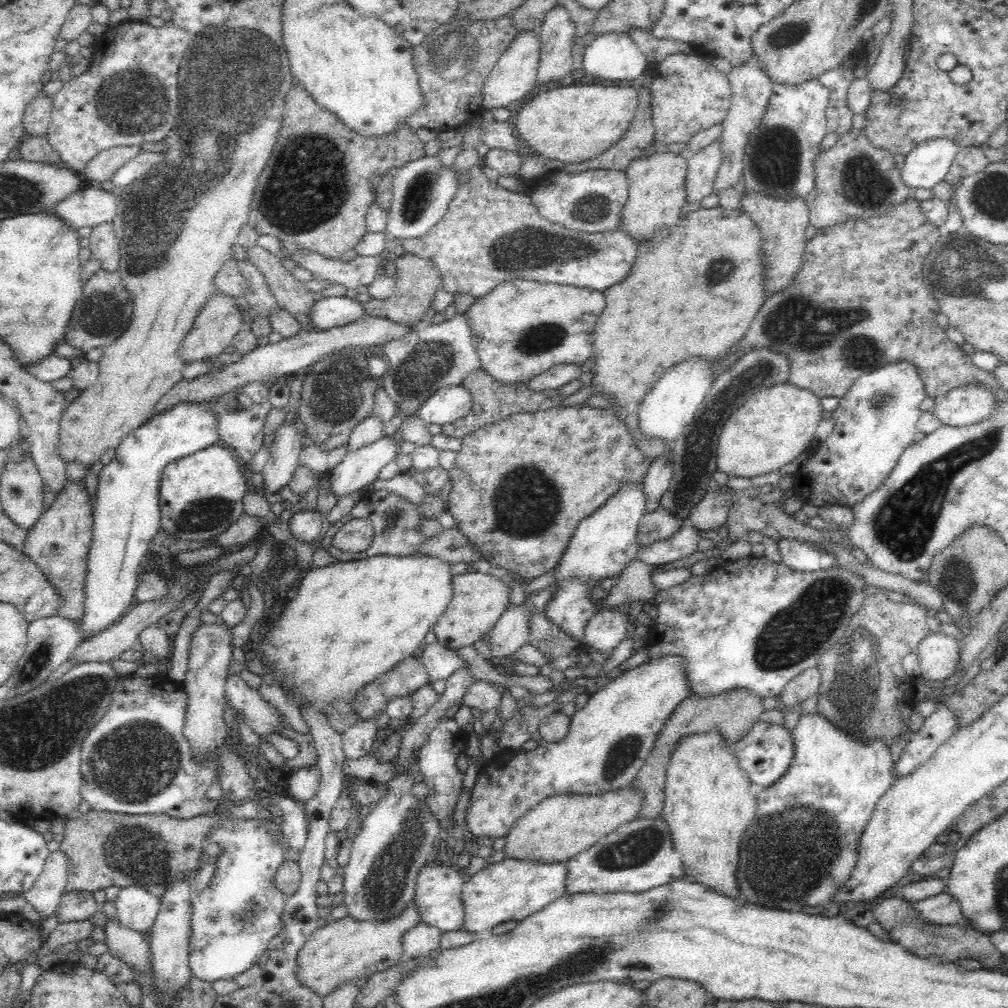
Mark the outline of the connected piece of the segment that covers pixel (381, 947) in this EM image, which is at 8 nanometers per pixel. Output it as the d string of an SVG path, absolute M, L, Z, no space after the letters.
M413 903L408 904L406 910L400 916L396 916L392 920L384 920L384 922L355 920L348 915L338 921L327 919L308 936L308 940L304 943L302 950L298 952L298 962L296 962L297 978L305 988L310 988L322 998L332 995L345 983L353 983L353 980L357 981L363 977L370 977L375 972L394 966L403 956L402 936L414 926L421 924L421 922L418 908Z

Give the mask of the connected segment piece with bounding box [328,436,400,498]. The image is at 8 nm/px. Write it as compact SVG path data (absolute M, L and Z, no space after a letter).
M388 436L368 446L362 446L354 452L348 451L346 456L328 472L330 491L337 498L351 492L362 492L363 487L371 484L381 468L386 466L387 462L395 460L399 452L399 438L393 439Z

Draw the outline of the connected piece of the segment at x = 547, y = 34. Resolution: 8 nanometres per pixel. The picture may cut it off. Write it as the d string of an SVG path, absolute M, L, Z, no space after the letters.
M554 5L542 22L538 85L559 80L574 70L571 47L575 38L576 25L570 19L568 11L563 6Z

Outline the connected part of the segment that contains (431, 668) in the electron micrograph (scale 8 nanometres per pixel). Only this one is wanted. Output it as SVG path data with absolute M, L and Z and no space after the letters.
M438 642L424 644L424 652L421 659L431 682L446 680L456 670L467 664L454 651L446 649Z

